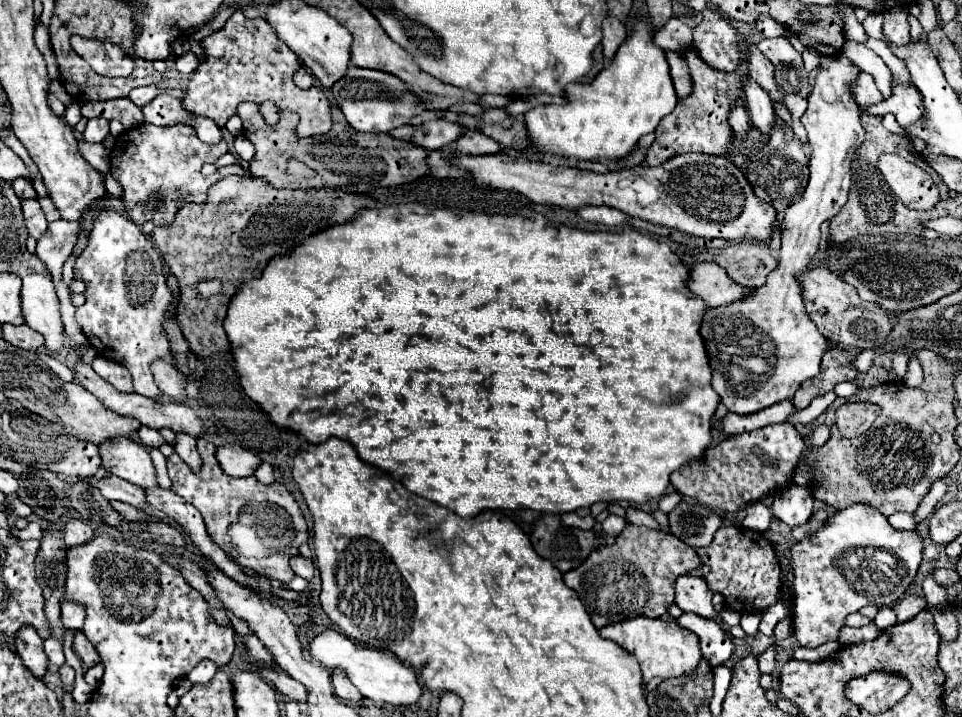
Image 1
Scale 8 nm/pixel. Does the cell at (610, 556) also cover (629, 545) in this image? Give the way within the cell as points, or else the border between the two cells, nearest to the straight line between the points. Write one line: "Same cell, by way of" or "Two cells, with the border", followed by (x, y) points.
Same cell, by way of (619, 549)

